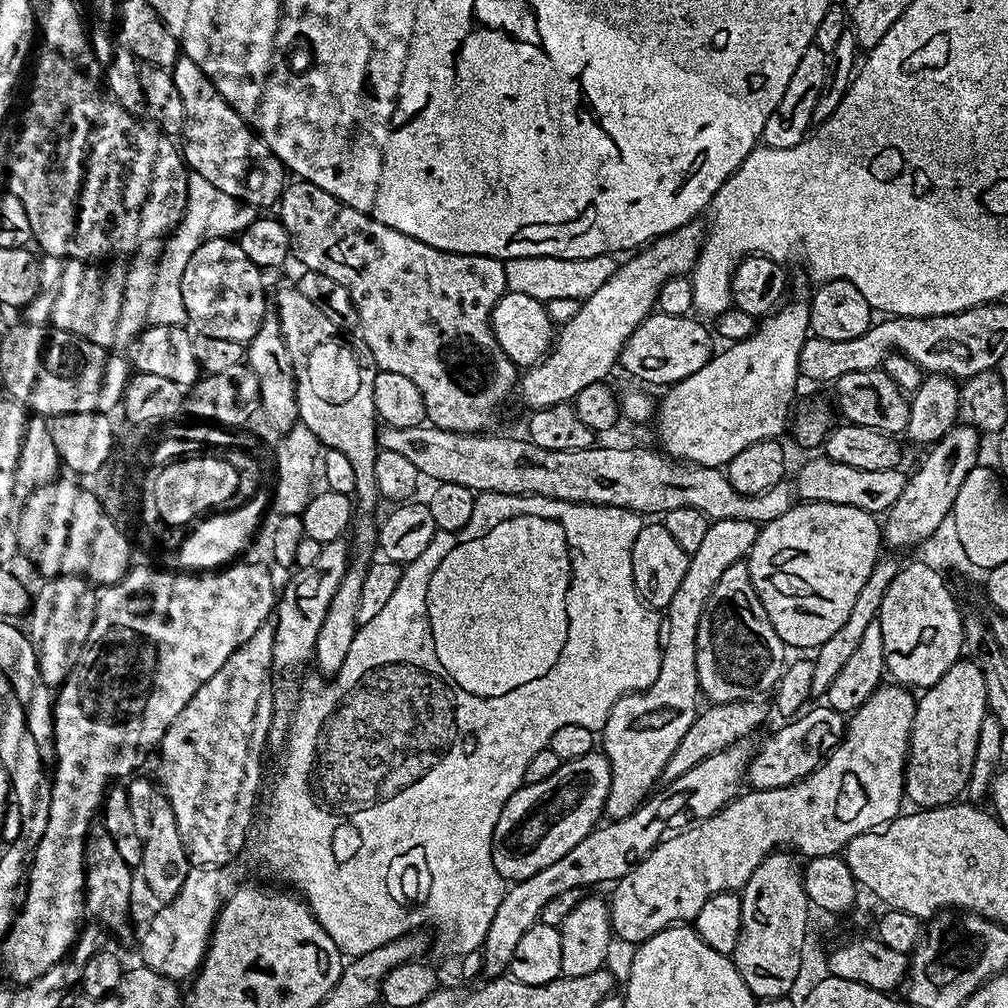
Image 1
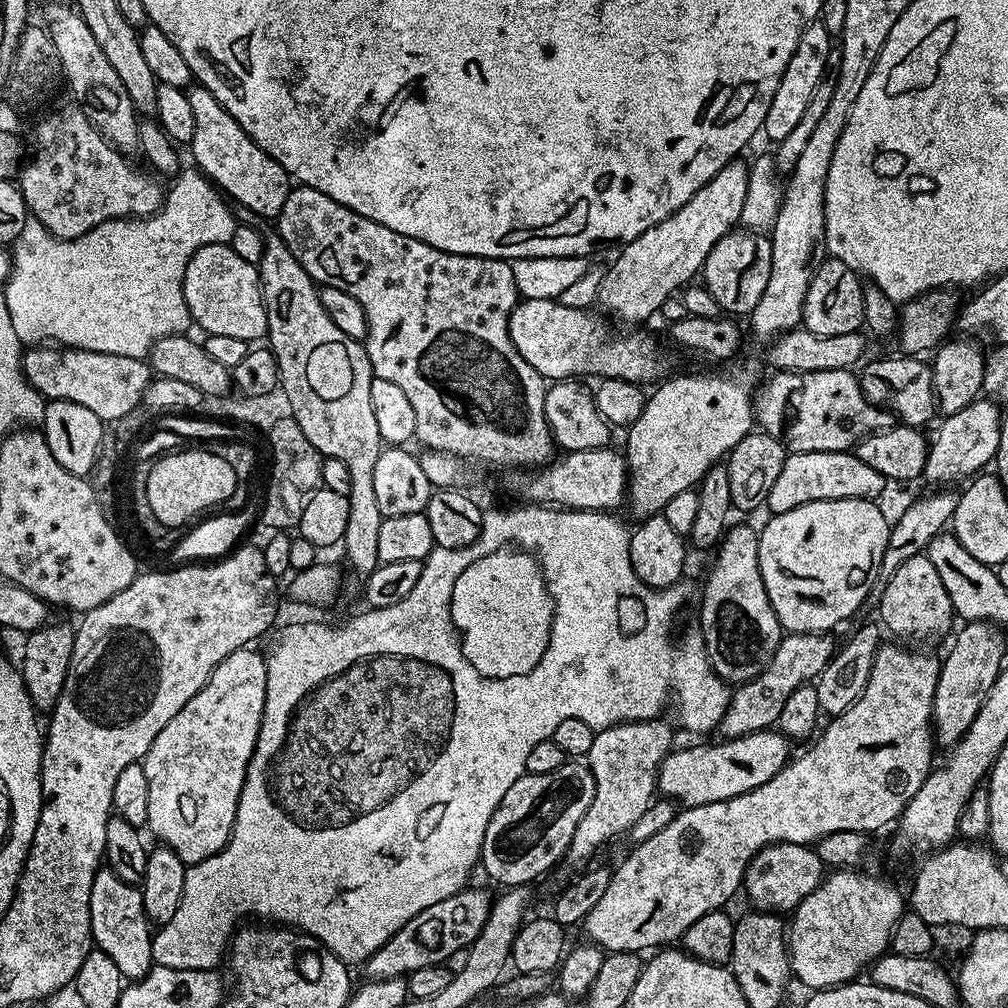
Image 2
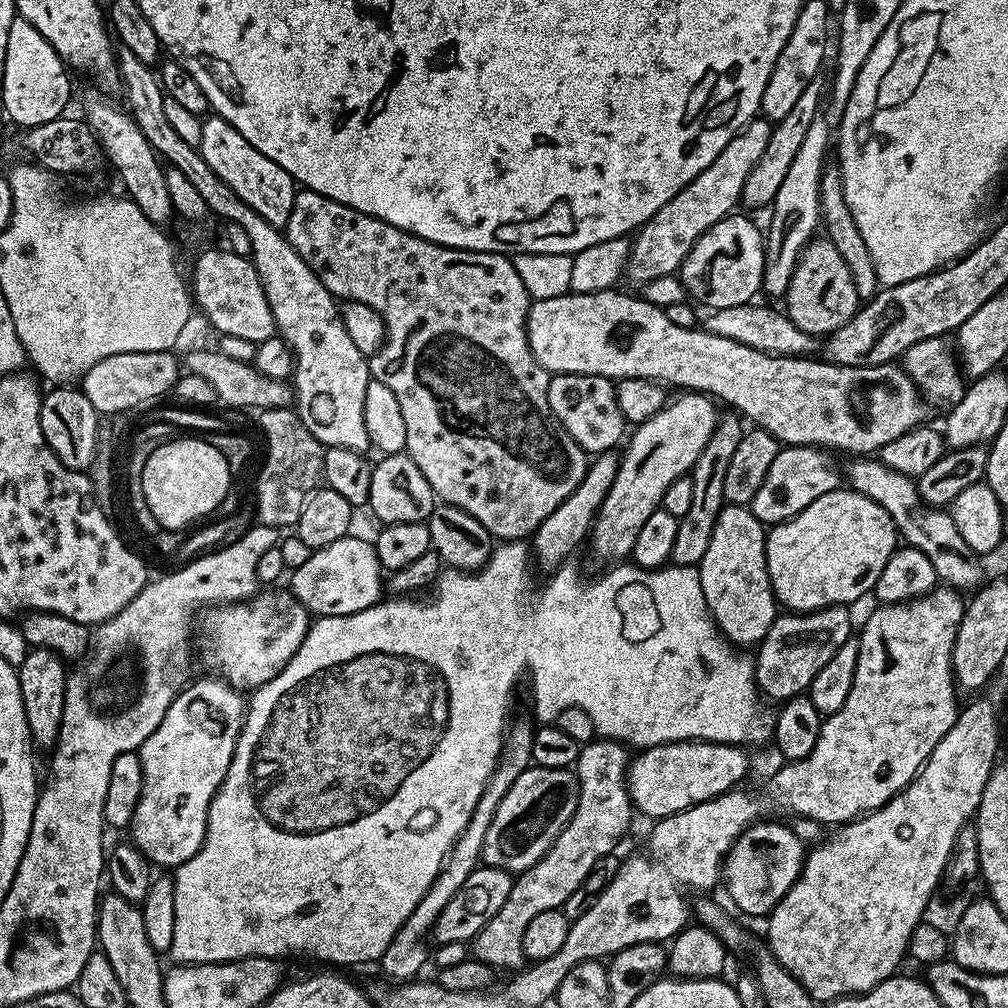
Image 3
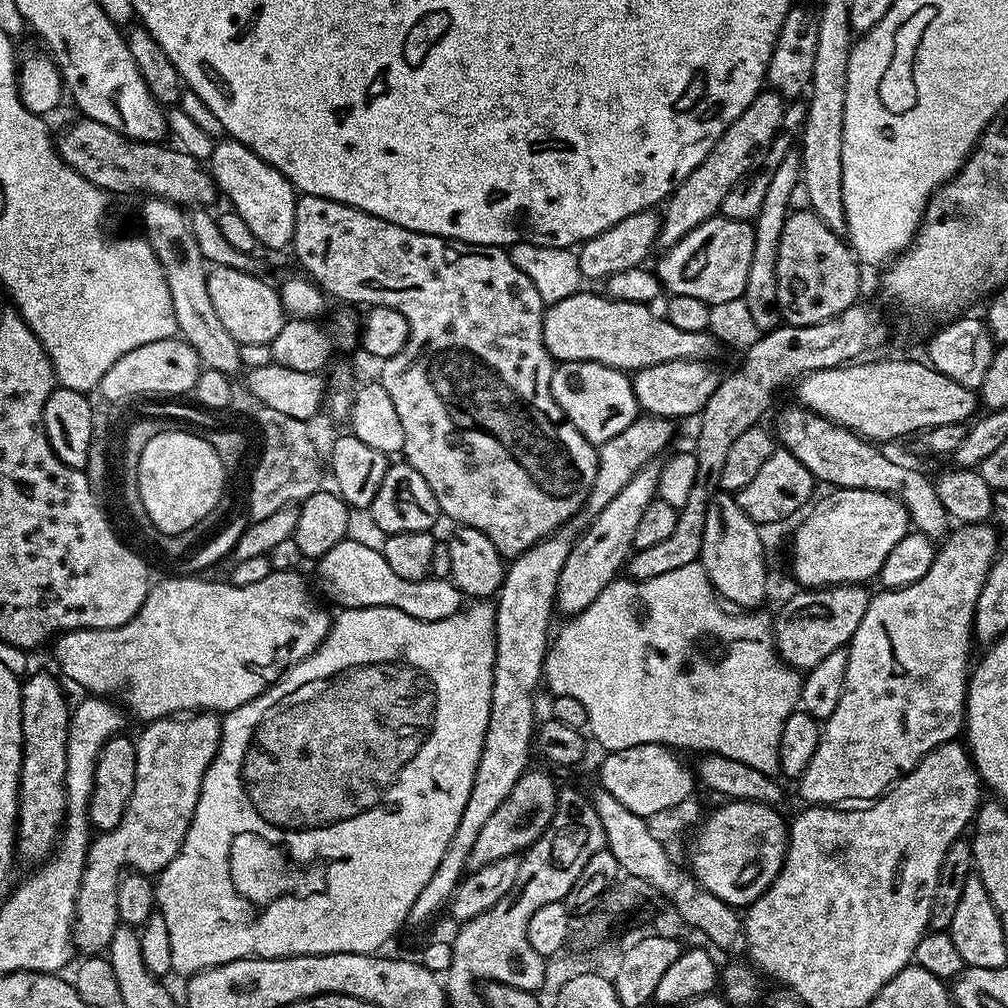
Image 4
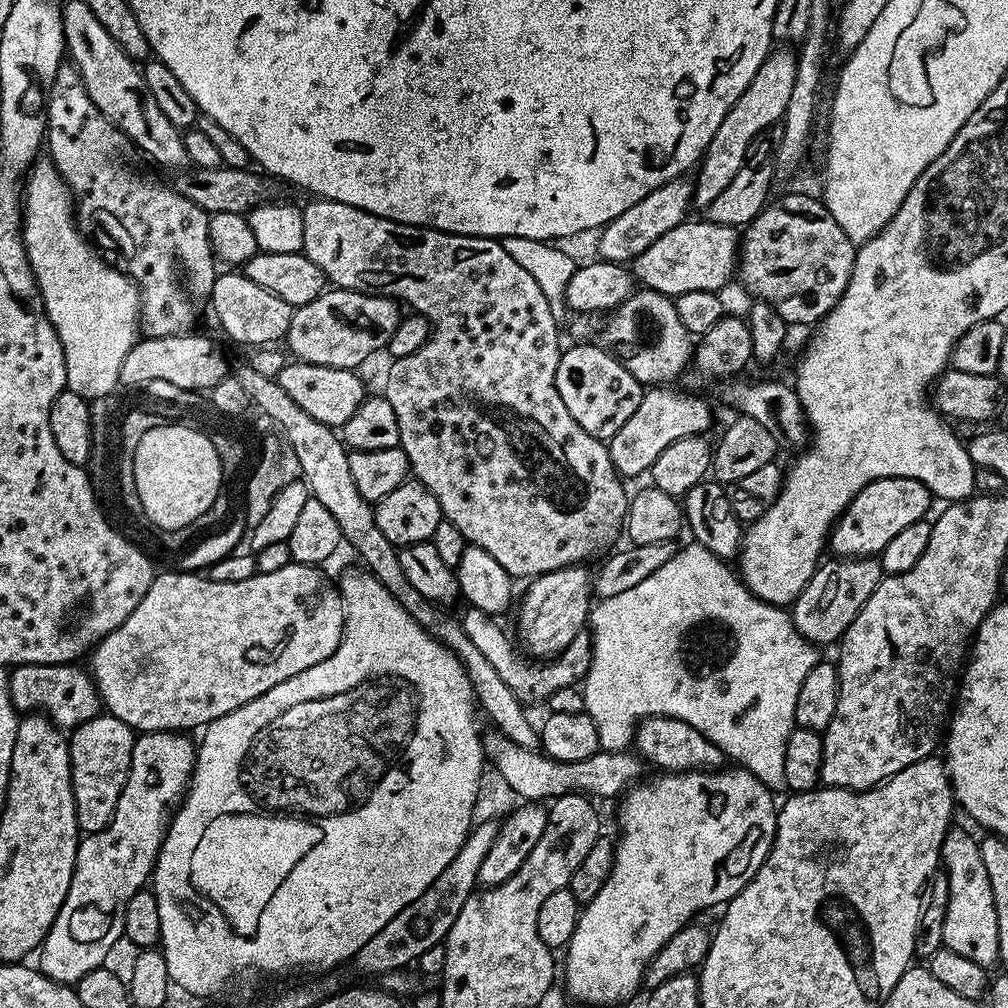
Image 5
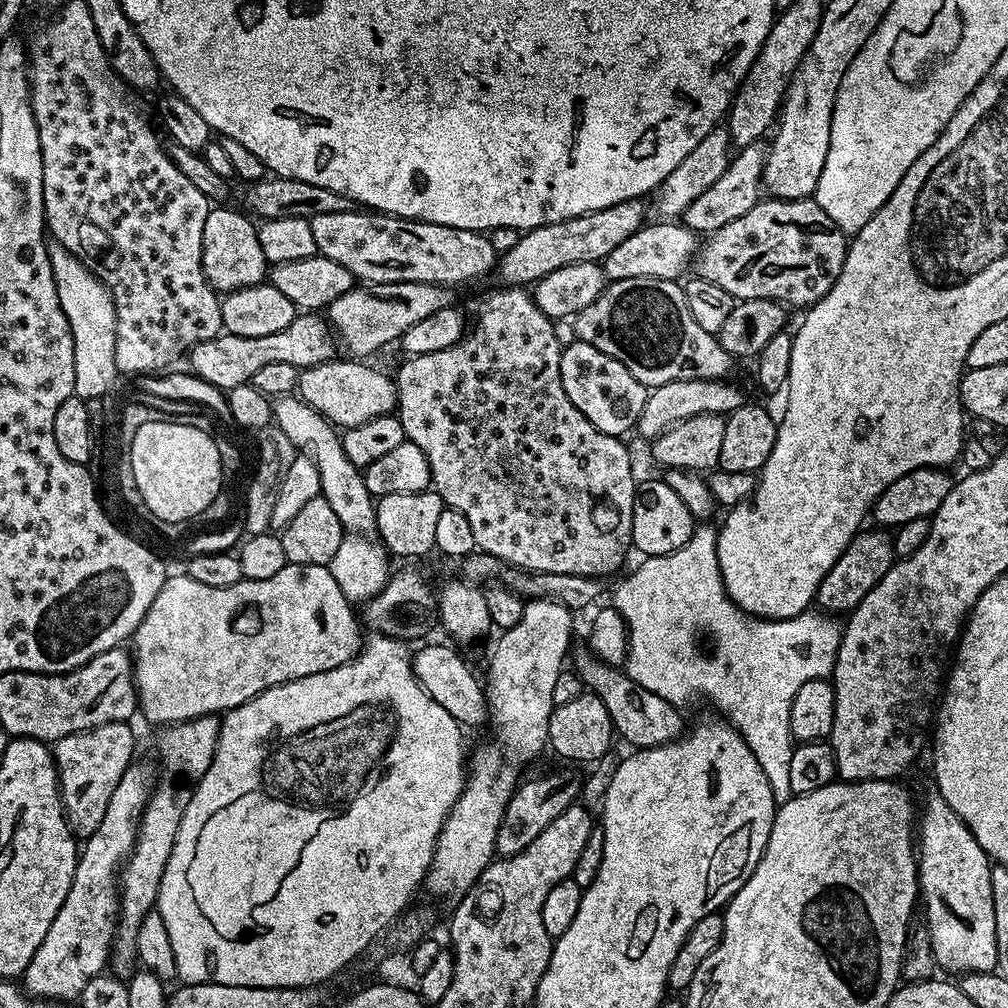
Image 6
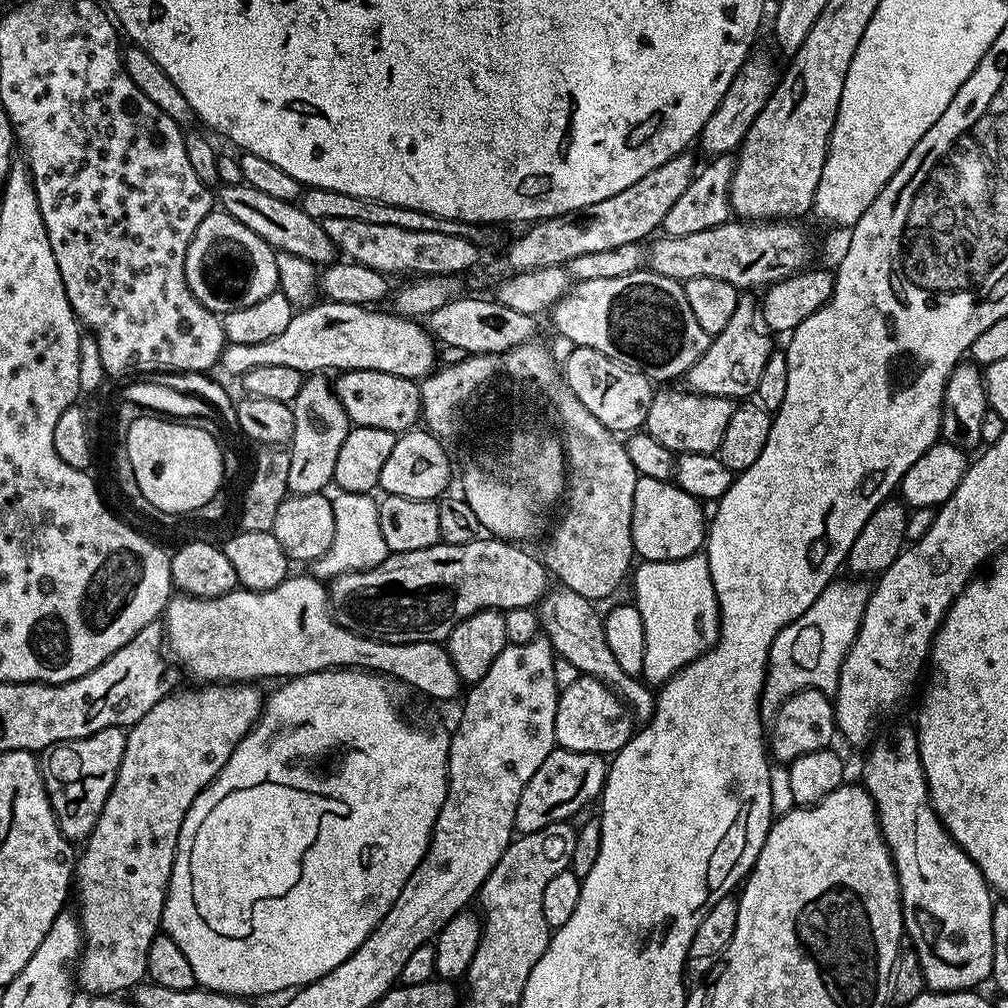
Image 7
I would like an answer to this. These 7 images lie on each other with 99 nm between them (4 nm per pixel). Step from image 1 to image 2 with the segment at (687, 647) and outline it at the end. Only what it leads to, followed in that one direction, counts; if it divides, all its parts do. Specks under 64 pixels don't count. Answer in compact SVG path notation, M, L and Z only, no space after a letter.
M664 718L655 720L629 720L622 724L615 724L609 728L601 728L594 738L594 746L590 746L586 757L588 769L594 774L594 802L590 802L590 810L582 814L582 822L578 822L578 830L574 830L574 838L570 842L566 853L567 863L587 865L592 855L603 844L611 842L615 836L631 833L632 828L646 814L657 795L656 771L660 764L673 751L672 728Z

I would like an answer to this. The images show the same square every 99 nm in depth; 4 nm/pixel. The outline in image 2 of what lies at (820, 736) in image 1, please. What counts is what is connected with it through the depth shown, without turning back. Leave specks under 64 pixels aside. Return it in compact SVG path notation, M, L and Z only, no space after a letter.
M778 730L755 732L733 740L720 738L717 741L717 744L696 744L693 748L677 747L669 752L667 758L660 764L659 770L656 771L656 787L659 795L673 802L681 800L681 805L690 808L710 802L722 802L738 794L746 794L762 786L762 782L770 782L770 778L774 778L774 774L778 774L778 770L782 770L790 759L790 751L788 752L790 741Z

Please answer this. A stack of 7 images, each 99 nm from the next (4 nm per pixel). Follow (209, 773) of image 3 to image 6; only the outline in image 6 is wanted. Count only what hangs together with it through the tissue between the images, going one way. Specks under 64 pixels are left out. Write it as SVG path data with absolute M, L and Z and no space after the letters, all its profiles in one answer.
M137 759L128 765L122 774L118 786L114 786L114 794L110 794L110 806L106 806L106 814L102 817L102 826L94 830L94 834L83 841L78 852L74 882L70 886L70 894L66 894L66 902L62 910L58 910L58 918L50 922L50 930L46 930L46 938L42 938L42 946L34 950L34 958L30 958L30 966L26 966L22 977L22 987L29 997L41 1000L75 1001L86 990L86 982L90 978L101 975L105 971L104 963L109 963L110 953L114 948L116 926L120 915L120 886L118 877L121 867L132 852L136 841L136 826L140 822L140 815L152 797L152 789L158 783L158 772L146 761Z

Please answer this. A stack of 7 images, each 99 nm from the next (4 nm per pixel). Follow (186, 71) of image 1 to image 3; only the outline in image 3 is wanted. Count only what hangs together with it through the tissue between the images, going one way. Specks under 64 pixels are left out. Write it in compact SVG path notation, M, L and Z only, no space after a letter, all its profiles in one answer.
M215 114L204 120L199 149L206 166L210 166L210 170L214 170L214 174L218 174L218 178L226 182L226 186L246 202L246 206L254 206L270 226L283 229L287 225L298 185L286 170L282 170L282 166L278 166L278 162L270 162L266 154L254 150L254 146L250 146L250 142L246 142L230 122Z

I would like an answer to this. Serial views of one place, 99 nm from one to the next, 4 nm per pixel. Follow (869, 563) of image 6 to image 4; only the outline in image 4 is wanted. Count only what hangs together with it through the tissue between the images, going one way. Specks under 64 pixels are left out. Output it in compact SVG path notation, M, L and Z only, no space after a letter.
M837 584L830 588L796 590L784 604L780 613L775 613L772 636L776 640L776 651L785 664L797 670L818 666L822 658L834 654L834 650L845 647L851 640L862 614L866 614L870 592L864 584Z

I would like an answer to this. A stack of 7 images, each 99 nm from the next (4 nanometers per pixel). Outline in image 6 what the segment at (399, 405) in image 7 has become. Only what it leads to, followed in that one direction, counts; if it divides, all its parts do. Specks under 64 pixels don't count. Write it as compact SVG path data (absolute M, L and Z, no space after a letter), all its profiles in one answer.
M333 358L324 364L303 369L300 374L298 395L315 412L327 418L329 424L340 430L362 426L370 418L396 412L396 382L391 375L371 368L368 362L356 358Z

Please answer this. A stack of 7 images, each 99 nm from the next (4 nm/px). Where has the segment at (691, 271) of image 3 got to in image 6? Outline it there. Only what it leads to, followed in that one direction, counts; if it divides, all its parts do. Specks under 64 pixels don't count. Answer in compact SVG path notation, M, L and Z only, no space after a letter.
M656 222L660 224L645 223L644 227L638 229L626 242L618 242L610 254L606 254L602 261L605 281L611 282L622 278L662 278L663 280L679 281L685 275L684 271L689 271L694 257L698 251L697 233L691 232L680 222Z

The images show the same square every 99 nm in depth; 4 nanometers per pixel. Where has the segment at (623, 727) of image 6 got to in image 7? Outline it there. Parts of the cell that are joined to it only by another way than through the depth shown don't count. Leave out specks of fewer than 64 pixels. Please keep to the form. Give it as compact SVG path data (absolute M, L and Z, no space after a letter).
M568 588L551 589L536 606L539 627L551 642L553 651L578 667L581 675L593 676L608 685L628 706L637 721L647 722L656 705L653 689L643 679L629 676L614 659L606 642L603 615L597 605Z

